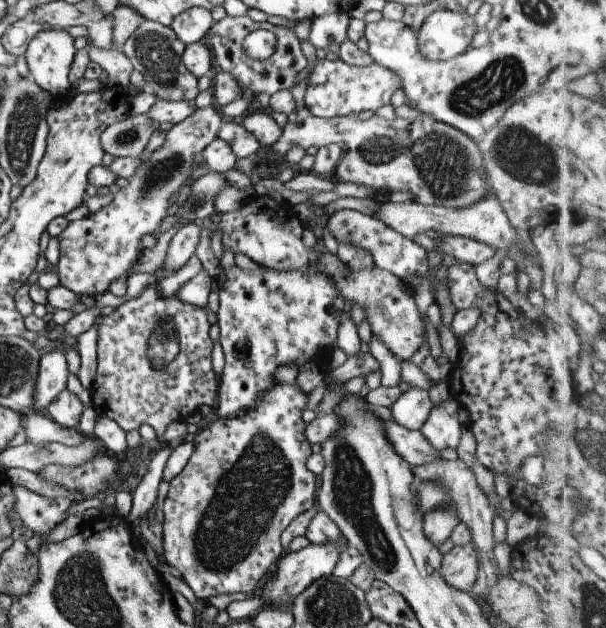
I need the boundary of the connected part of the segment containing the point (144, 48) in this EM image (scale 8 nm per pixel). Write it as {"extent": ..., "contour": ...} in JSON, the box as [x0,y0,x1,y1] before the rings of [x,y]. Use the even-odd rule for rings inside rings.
{"extent":[120,20,199,101],"contour":[[[144,20],[120,50],[130,59],[135,69],[144,75],[146,87],[143,91],[154,93],[160,100],[192,101],[199,93],[198,78],[184,65],[183,53],[186,46],[176,37],[170,26]]]}

